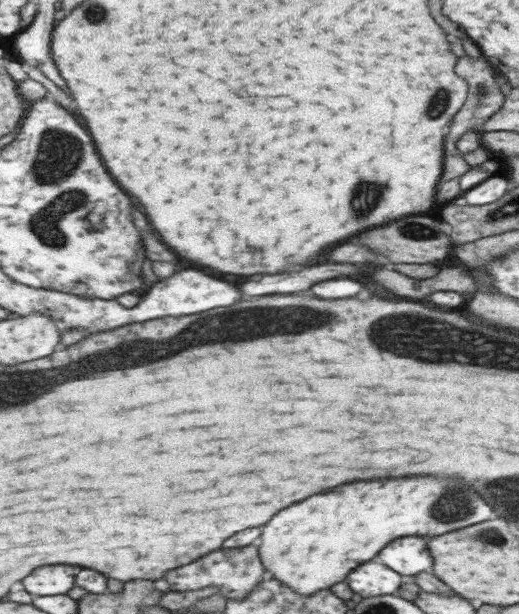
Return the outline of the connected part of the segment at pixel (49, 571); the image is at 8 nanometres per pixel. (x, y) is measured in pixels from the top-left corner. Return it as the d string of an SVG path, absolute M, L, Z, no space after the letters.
M48 565L34 571L24 583L34 595L66 595L76 587L76 579L82 567L74 565Z

